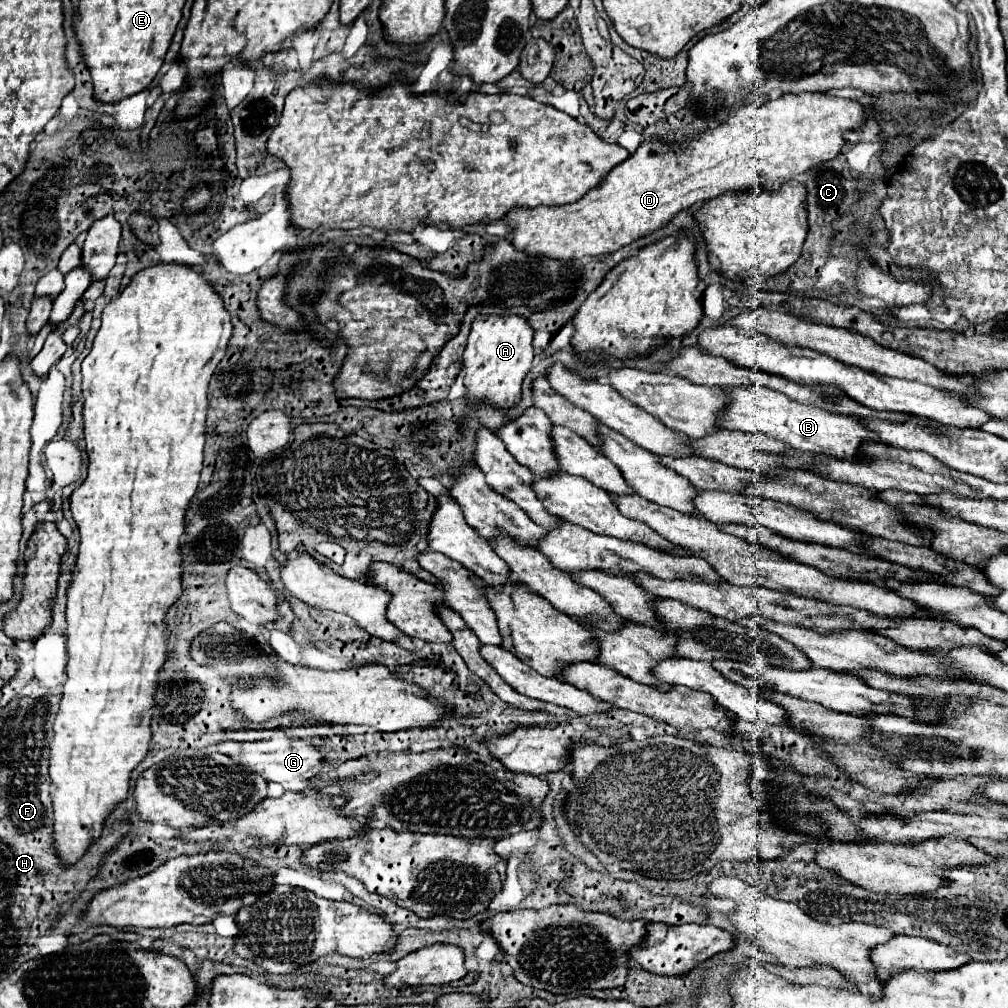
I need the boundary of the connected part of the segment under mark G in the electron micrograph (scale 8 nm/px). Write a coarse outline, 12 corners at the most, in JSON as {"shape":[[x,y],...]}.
{"shape":[[285,733],[219,753],[287,791],[313,789],[323,753]]}

